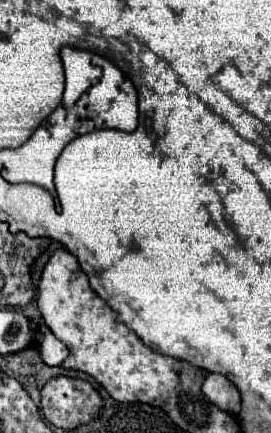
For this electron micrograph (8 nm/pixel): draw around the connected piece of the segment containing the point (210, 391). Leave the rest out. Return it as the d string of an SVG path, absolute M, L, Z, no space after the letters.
M211 373L205 383L203 383L203 393L205 397L217 405L219 409L225 409L227 413L233 413L237 415L239 409L241 409L241 397L239 397L239 391L235 389L235 385L219 375L219 373Z

